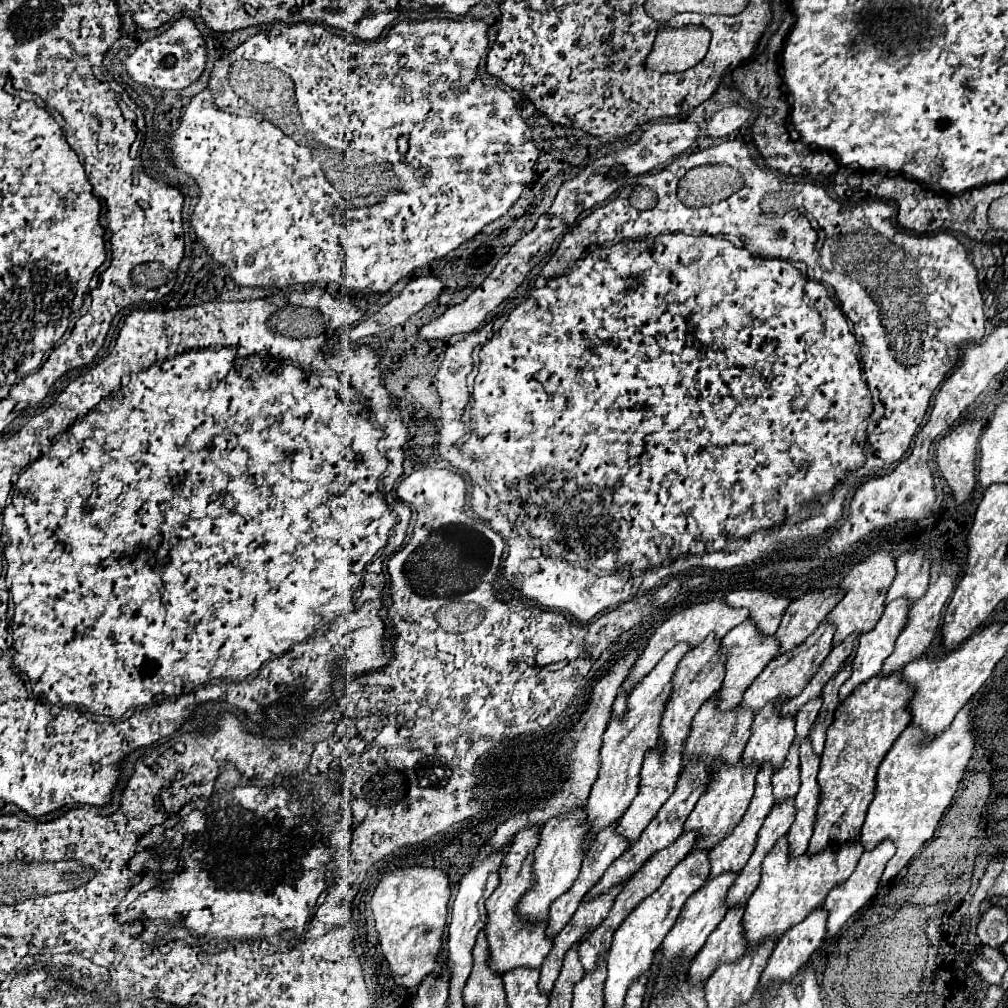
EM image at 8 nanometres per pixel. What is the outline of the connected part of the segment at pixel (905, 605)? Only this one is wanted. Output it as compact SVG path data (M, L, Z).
M895 599L885 607L885 613L879 619L879 623L871 631L859 637L859 647L853 659L853 675L839 689L841 701L853 689L857 689L861 683L865 683L867 679L871 679L881 671L883 661L891 655L899 633L907 625L907 613L909 613L909 601Z

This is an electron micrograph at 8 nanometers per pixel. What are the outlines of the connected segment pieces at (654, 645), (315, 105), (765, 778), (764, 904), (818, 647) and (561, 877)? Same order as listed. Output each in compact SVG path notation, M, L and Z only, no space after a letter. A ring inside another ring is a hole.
M707 601L707 603L699 603L699 605L691 605L679 613L675 613L671 619L667 619L655 633L653 637L649 639L645 651L641 653L641 657L637 659L629 679L623 683L625 689L631 689L631 685L635 685L637 681L641 681L649 671L653 671L653 667L657 665L657 661L671 649L675 647L677 643L685 641L685 643L691 643L693 647L697 647L697 643L701 643L709 633L715 633L717 639L725 637L733 627L737 627L739 623L743 623L745 619L749 617L749 609L735 609L735 607L729 607L725 601Z
M441 19L429 21L429 27L435 27L437 37L435 37L435 43L423 47L427 53L427 59L423 63L419 59L417 61L408 59L408 62L401 66L399 58L401 53L405 53L403 49L407 49L407 47L397 45L397 49L395 49L391 45L391 49L389 49L387 36L379 41L347 43L341 35L333 35L325 27L313 25L313 23L297 23L297 25L281 23L277 35L257 33L257 35L253 35L253 39L245 41L233 53L229 53L227 59L223 57L215 63L215 69L209 79L209 87L203 93L195 95L191 99L191 103L187 105L185 115L179 125L179 131L171 137L169 155L171 155L171 159L175 159L175 167L183 167L185 173L191 175L201 189L199 203L197 203L199 213L195 215L195 211L193 211L193 229L195 229L197 239L207 247L209 255L217 263L221 263L229 269L229 273L237 285L243 285L243 287L257 287L257 285L259 287L289 287L289 285L297 285L297 283L308 283L309 285L316 283L314 285L326 288L331 281L335 281L335 283L344 284L350 293L358 291L384 293L389 291L399 279L413 273L413 269L423 267L423 265L431 263L433 259L441 259L447 253L451 253L453 249L457 249L459 245L463 245L465 241L473 239L487 223L499 219L503 213L507 213L513 207L513 203L519 199L521 191L531 183L533 165L539 157L539 149L533 143L531 129L519 117L519 109L517 109L515 101L499 87L485 85L477 73L479 61L487 53L487 23L483 23L483 21L465 23L465 21L457 19ZM239 61L267 63L271 67L281 69L283 73L287 73L291 77L292 81L289 77L285 79L285 75L281 77L281 73L277 75L277 105L279 105L277 113L265 113L265 109L261 105L249 105L249 101L241 99L241 95L237 95L237 91L233 91L229 77L231 77L233 65ZM295 89L297 89L297 101L293 97ZM401 135L409 135L409 149L405 155L397 147L397 139ZM237 191L245 191L241 195L241 199L237 199Z
M765 763L759 773L757 773L757 785L755 785L755 795L751 799L751 805L747 809L747 815L741 819L741 823L725 837L721 839L721 843L717 843L717 847L711 849L709 853L709 861L711 861L711 875L709 879L725 873L725 871L741 871L745 867L745 863L749 861L749 855L753 853L755 845L757 845L757 833L767 817L767 813L771 811L775 797L773 797L773 787L771 787L771 775L773 775L773 765Z
M787 835L777 841L777 845L771 849L771 853L763 859L763 875L757 891L749 897L745 905L745 917L743 917L743 929L745 937L749 941L749 949L753 949L763 937L779 937L797 923L801 923L815 907L819 907L827 893L843 883L853 869L857 867L861 855L863 855L863 845L859 843L859 837L853 839L853 843L845 843L833 849L823 849L815 855L799 855L799 857L789 857L789 841Z
M823 621L815 633L809 635L809 639L805 639L805 643L801 643L799 647L779 655L777 659L773 659L763 673L753 681L753 685L745 691L741 707L751 709L751 711L759 711L767 701L775 701L777 697L781 697L783 701L795 697L797 693L801 693L801 689L809 683L809 679L815 675L815 671L819 669L819 665L823 663L823 659L829 655L831 647L833 647L833 635L835 635L835 625L829 621Z
M583 805L567 815L561 813L545 823L545 827L541 831L541 841L535 849L535 863L533 863L535 885L519 903L521 917L525 917L529 921L547 921L549 907L551 907L553 899L563 895L563 891L567 891L579 875L579 867L581 867L585 853L587 853L587 849L583 845L587 831L589 831L589 819L585 815Z

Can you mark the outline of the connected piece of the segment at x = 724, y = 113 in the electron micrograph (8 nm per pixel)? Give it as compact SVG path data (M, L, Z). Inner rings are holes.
M725 107L717 111L707 123L709 137L725 137L731 135L735 129L743 127L751 119L751 111L745 107Z

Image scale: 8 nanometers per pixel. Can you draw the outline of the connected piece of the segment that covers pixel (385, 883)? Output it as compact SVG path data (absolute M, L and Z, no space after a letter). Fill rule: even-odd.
M405 865L385 873L379 881L371 899L371 909L381 949L391 965L397 985L417 987L429 973L439 975L441 963L437 961L437 955L447 923L449 897L449 879L435 867Z

